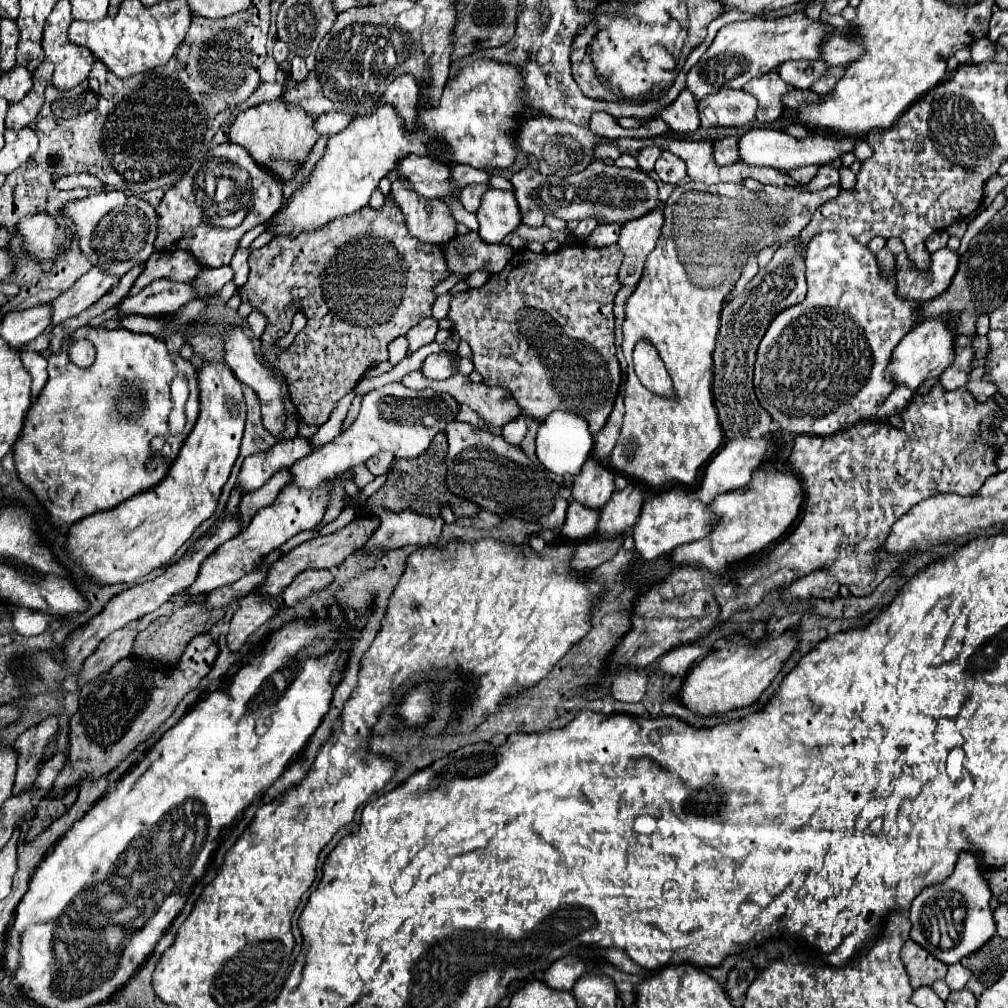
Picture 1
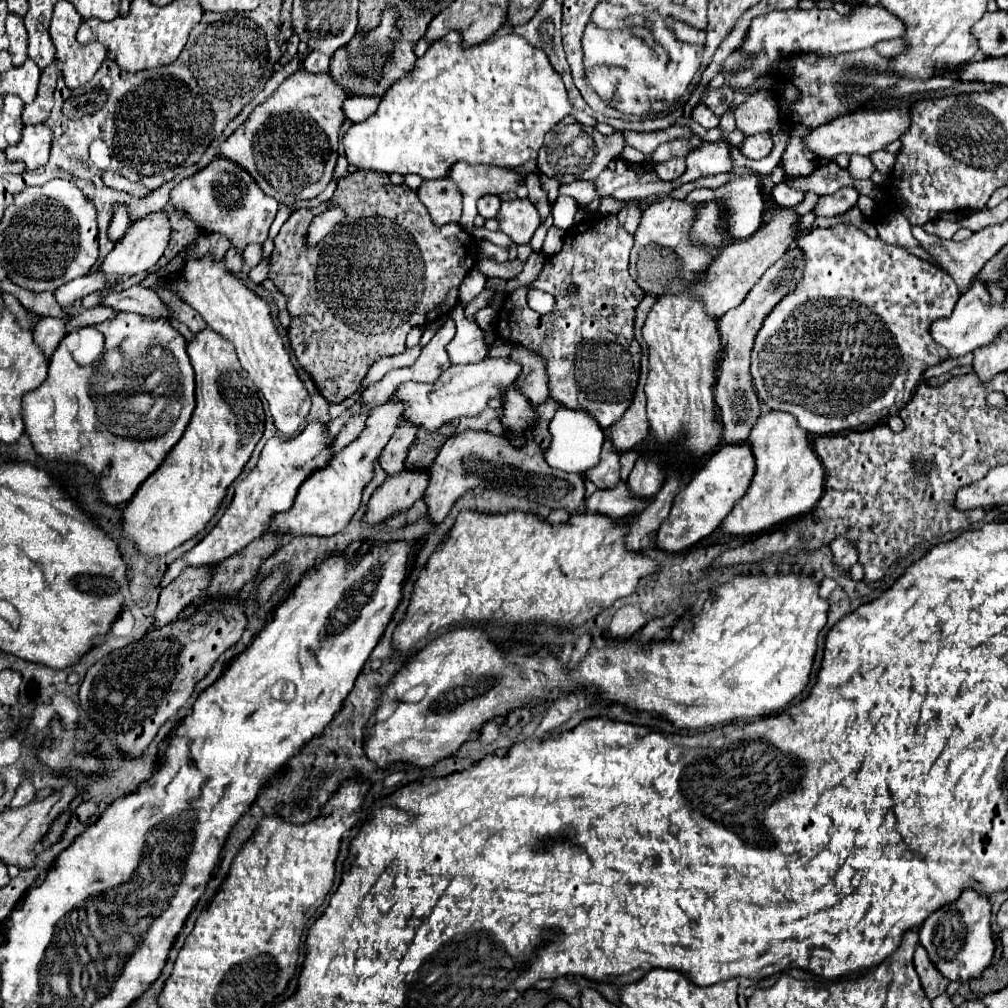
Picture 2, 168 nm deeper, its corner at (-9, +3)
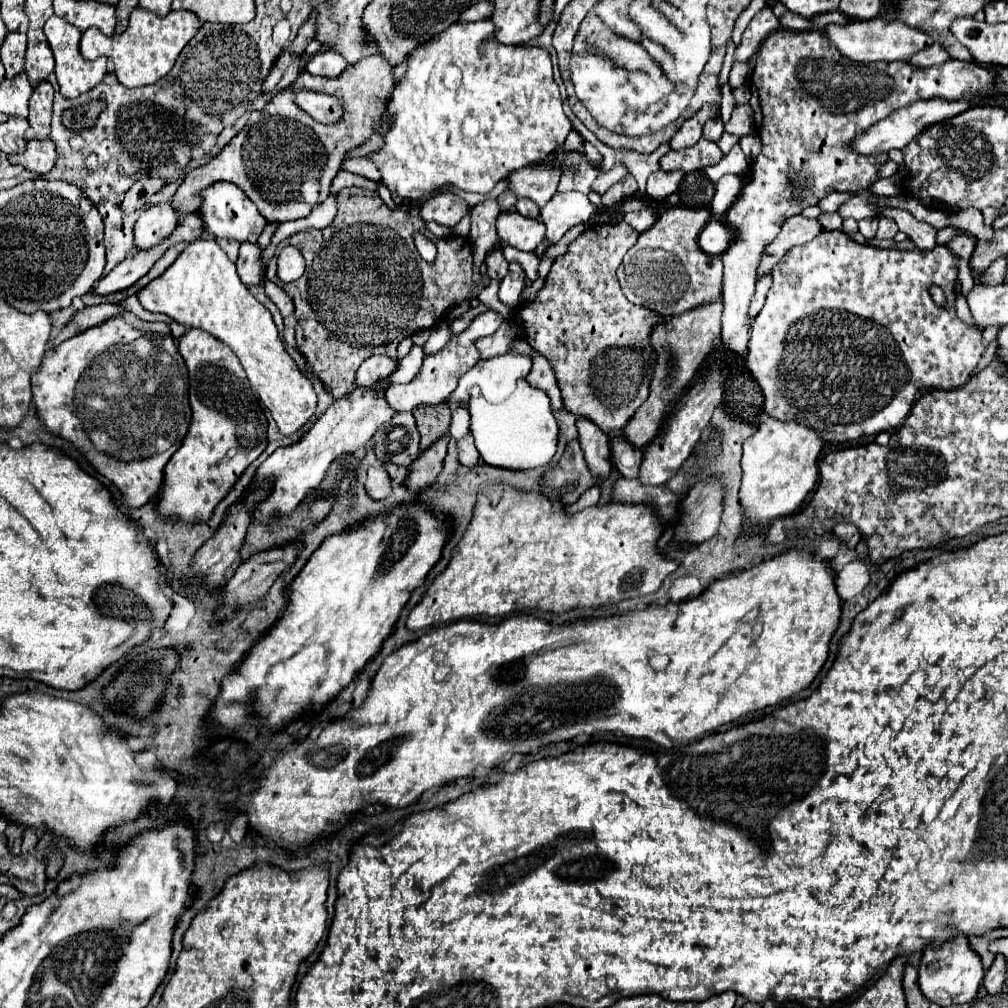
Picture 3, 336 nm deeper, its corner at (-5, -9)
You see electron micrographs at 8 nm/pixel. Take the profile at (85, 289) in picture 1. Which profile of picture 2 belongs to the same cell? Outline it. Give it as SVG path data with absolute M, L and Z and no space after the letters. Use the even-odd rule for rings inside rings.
M159 211L159 213L151 213L143 219L139 219L131 229L129 233L125 235L125 239L121 243L115 245L115 249L103 259L101 267L99 267L99 273L105 275L105 277L111 277L111 279L129 279L137 273L143 273L147 271L149 267L153 267L159 257L163 255L165 247L167 247L167 241L169 241L169 233L171 233L171 227L169 227L169 219L167 219L167 213Z

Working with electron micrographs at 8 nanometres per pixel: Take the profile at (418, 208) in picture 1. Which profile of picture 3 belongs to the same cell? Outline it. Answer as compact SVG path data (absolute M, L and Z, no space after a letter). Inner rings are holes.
M441 193L421 205L421 219L455 227L469 213L469 209L469 203L457 193Z

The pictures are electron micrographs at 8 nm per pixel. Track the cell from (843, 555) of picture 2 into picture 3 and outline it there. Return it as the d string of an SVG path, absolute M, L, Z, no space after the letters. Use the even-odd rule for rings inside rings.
M837 523L833 527L833 535L837 535L847 547L855 547L857 541L861 539L859 529L855 525L851 525L851 523Z

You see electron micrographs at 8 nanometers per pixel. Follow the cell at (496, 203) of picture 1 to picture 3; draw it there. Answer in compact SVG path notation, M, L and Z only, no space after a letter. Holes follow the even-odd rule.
M507 211L497 219L497 235L501 245L509 245L519 251L533 251L545 237L545 225L539 219Z

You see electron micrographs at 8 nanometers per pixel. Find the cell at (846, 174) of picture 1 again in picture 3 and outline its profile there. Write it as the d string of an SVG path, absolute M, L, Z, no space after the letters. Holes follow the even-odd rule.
M873 217L873 219L863 219L863 221L859 223L859 233L861 233L865 239L875 237L875 233L877 233L877 219L875 219L875 217Z

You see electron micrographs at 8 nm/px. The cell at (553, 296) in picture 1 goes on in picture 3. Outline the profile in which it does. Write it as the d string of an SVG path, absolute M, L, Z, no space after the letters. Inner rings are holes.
M625 221L615 225L589 227L569 245L565 255L555 259L547 275L547 285L539 291L537 299L515 309L513 313L517 329L525 335L527 343L551 363L559 381L565 409L575 413L577 417L587 417L603 433L621 431L627 425L637 407L647 399L655 369L657 353L653 351L653 347L649 349L647 339L651 329L661 325L663 317L653 313L651 309L629 303L615 275L617 267L623 261L623 255L633 243L637 243L637 237L639 233L631 229L631 225L625 225Z

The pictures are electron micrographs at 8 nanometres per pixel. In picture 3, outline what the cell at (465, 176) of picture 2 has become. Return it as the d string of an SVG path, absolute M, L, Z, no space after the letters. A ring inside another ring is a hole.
M537 165L513 171L509 175L507 189L513 189L517 197L527 197L543 207L555 193L561 179L561 169L551 165Z

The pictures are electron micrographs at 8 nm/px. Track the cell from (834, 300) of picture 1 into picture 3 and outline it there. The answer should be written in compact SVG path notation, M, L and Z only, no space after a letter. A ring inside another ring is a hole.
M823 231L813 241L805 245L797 245L785 253L785 257L771 269L773 285L767 293L767 301L761 309L761 313L755 317L751 331L749 331L749 355L747 355L747 369L751 371L753 379L761 385L765 395L765 413L779 419L779 421L797 421L801 425L807 425L815 429L825 441L831 443L843 443L843 441L855 441L863 435L877 435L881 431L893 431L899 429L905 415L913 407L917 391L925 387L933 389L959 389L965 385L965 381L971 379L983 351L983 333L979 329L973 329L967 323L961 323L961 319L955 313L955 281L957 281L957 257L947 247L935 247L931 251L911 249L883 249L883 247L871 247L851 241L843 231ZM939 285L945 291L947 307L941 309L933 303L929 295L929 287Z

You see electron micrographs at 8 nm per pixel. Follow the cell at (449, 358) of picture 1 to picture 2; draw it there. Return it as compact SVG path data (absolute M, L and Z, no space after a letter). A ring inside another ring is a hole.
M457 305L453 313L449 315L455 325L457 333L453 341L447 345L447 353L451 359L451 365L465 365L465 363L479 363L485 359L489 345L483 339L483 331L479 329L477 323L469 323L463 315L463 307Z

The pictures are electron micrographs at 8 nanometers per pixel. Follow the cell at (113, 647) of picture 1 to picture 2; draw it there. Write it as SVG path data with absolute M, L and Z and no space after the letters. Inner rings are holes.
M199 567L199 569L185 569L181 577L177 577L171 585L167 585L161 595L155 609L155 621L149 631L161 629L163 625L169 625L169 621L177 621L181 611L205 591L205 585L209 585L211 569Z

